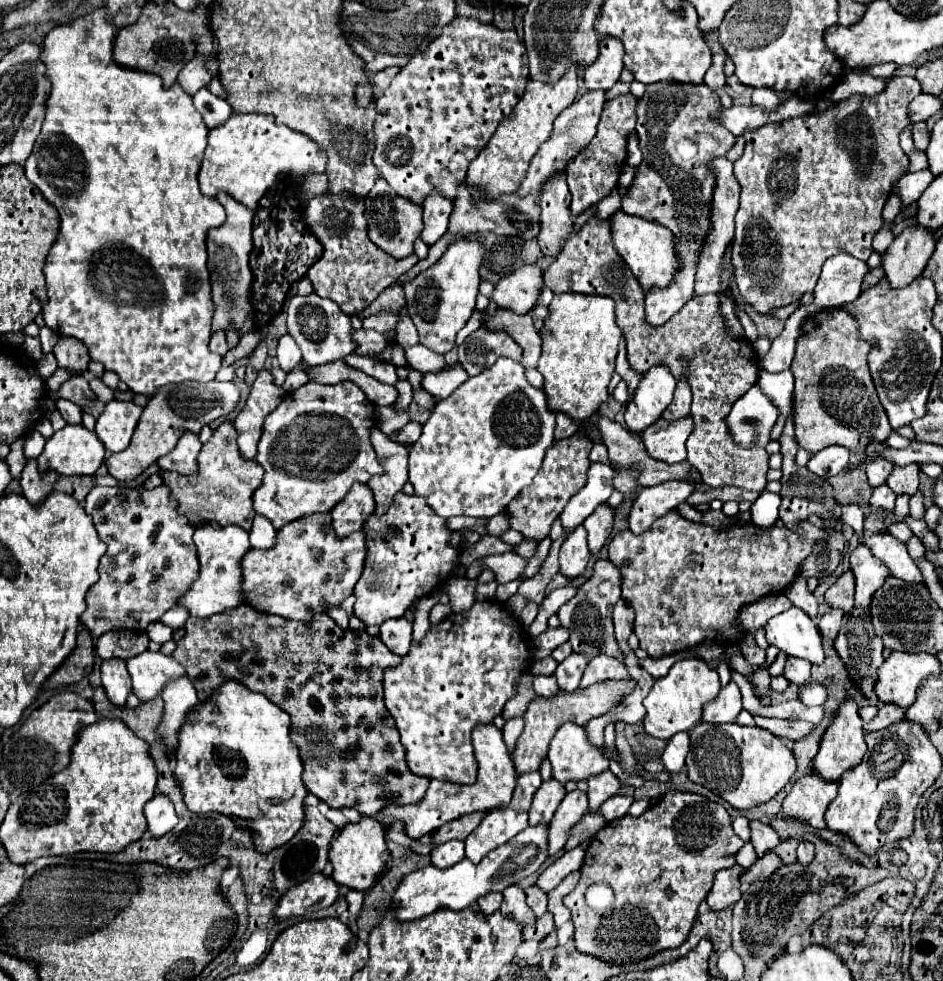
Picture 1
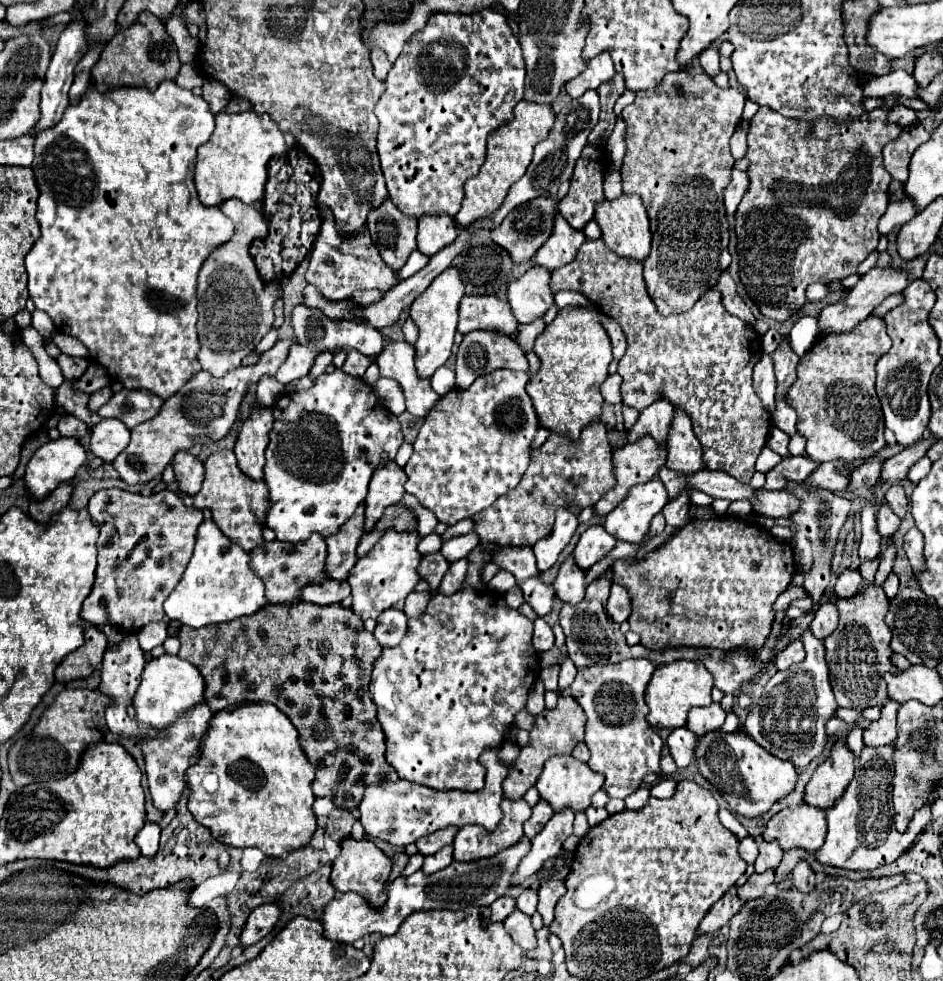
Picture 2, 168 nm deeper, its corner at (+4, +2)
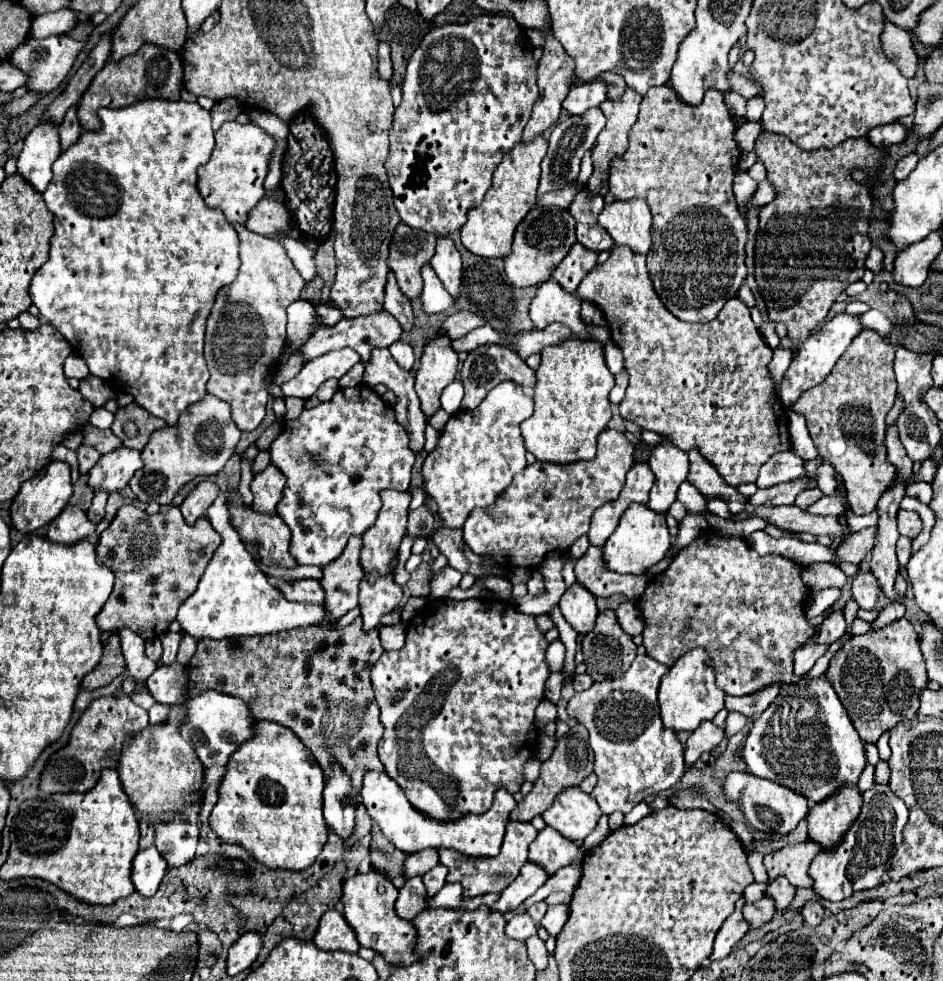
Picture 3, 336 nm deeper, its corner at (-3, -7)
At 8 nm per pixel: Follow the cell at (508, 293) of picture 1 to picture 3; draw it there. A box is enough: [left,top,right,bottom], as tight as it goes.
[529,280,595,340]

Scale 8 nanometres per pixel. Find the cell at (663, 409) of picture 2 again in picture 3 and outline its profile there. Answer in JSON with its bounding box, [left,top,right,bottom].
[647,436,687,512]

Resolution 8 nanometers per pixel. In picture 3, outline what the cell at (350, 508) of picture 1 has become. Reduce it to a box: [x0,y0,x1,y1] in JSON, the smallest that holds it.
[323,536,363,622]

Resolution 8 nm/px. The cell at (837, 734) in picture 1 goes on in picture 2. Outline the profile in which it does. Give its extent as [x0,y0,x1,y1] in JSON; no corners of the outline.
[804,741,856,811]

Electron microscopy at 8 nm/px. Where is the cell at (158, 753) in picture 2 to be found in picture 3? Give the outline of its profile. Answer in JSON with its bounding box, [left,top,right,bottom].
[155,808,199,868]

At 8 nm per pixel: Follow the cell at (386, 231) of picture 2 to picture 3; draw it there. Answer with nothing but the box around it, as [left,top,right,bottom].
[387,222,435,298]

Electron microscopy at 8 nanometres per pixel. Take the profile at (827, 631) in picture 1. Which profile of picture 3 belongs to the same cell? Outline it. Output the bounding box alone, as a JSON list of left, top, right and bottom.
[815,610,847,644]

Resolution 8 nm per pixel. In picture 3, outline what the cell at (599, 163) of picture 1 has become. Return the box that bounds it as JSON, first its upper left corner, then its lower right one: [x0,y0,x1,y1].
[571,192,613,252]

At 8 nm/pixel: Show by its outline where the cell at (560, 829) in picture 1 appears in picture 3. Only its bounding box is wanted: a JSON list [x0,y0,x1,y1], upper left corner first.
[491,860,547,914]

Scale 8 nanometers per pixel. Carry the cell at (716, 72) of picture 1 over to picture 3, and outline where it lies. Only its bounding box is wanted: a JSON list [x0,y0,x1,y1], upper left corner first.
[729,70,759,100]

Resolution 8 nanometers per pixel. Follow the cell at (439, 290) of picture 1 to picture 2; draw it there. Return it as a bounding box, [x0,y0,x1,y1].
[410,267,464,379]

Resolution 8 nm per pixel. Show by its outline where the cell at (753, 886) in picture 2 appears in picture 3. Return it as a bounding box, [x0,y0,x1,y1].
[743,896,775,928]

